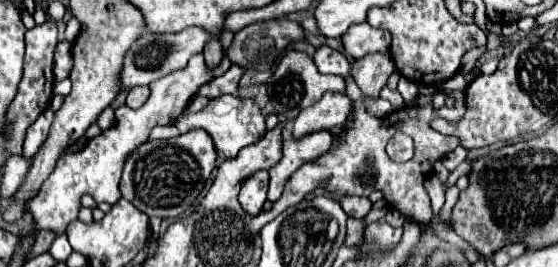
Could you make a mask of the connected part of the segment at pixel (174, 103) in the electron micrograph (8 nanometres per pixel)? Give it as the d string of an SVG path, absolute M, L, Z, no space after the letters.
M196 54L186 68L176 70L172 74L168 74L166 78L154 80L150 84L150 98L144 106L132 110L126 104L116 108L116 122L100 132L98 136L90 138L86 142L86 146L82 150L78 150L76 154L66 154L60 156L60 160L56 162L54 170L50 172L50 176L42 182L40 190L36 192L36 196L32 200L26 202L28 212L34 218L34 224L40 230L50 230L56 236L64 234L68 224L74 222L78 218L78 210L80 210L80 198L84 194L90 194L98 204L100 202L108 202L108 204L116 204L120 200L120 178L122 178L122 170L126 164L126 158L148 140L150 130L158 124L172 124L188 106L190 98L196 94L196 90L210 82L212 78L224 74L230 68L230 60L222 58L220 66L214 70L208 70L204 64L202 54Z

